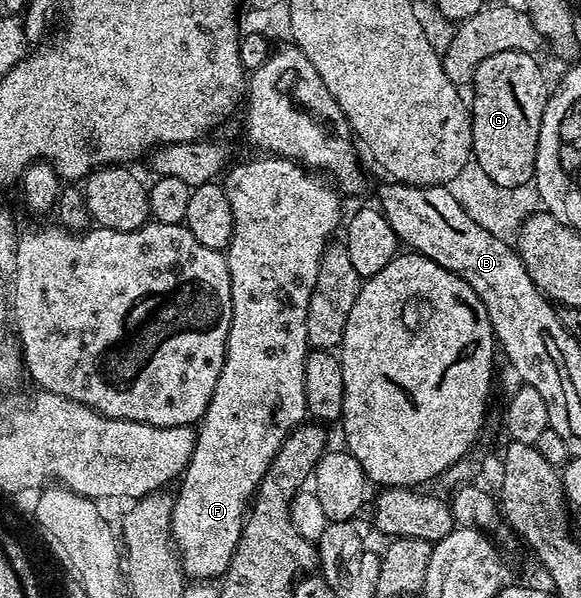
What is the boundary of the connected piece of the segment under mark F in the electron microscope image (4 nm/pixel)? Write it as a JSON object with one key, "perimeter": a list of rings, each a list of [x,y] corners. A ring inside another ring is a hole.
{"perimeter":[[[255,156],[252,162],[243,162],[240,166],[232,165],[230,169],[226,171],[225,179],[225,189],[227,195],[229,196],[229,204],[233,208],[233,220],[235,221],[235,227],[233,228],[233,240],[226,248],[227,263],[229,264],[229,272],[231,273],[231,291],[233,292],[233,316],[231,317],[231,327],[229,328],[229,340],[227,341],[227,351],[225,352],[225,364],[221,368],[221,376],[217,382],[217,388],[214,389],[213,396],[211,397],[211,402],[207,406],[207,410],[204,412],[201,419],[201,425],[198,427],[197,435],[195,438],[195,448],[193,450],[193,456],[191,457],[191,462],[187,465],[187,469],[183,471],[181,475],[181,481],[178,483],[179,495],[176,493],[173,498],[173,512],[171,513],[171,538],[175,541],[175,548],[179,555],[179,562],[183,566],[183,573],[188,579],[191,580],[215,580],[223,575],[224,572],[229,568],[229,560],[233,556],[233,552],[237,548],[237,540],[241,536],[243,531],[243,523],[245,521],[245,515],[249,510],[248,500],[254,499],[256,490],[259,489],[261,480],[265,476],[265,472],[269,468],[269,464],[273,460],[273,456],[277,456],[277,452],[281,448],[281,444],[287,439],[287,435],[291,431],[296,430],[299,425],[308,417],[307,413],[307,401],[305,400],[305,360],[307,359],[309,353],[309,347],[307,345],[307,313],[309,312],[309,304],[311,303],[311,293],[313,288],[317,284],[317,272],[321,268],[321,256],[326,252],[329,245],[329,239],[331,233],[335,229],[340,229],[341,218],[339,222],[339,198],[340,195],[337,193],[336,187],[332,185],[326,177],[320,176],[318,173],[312,172],[308,167],[298,163],[294,158],[281,158],[278,156]]]}

